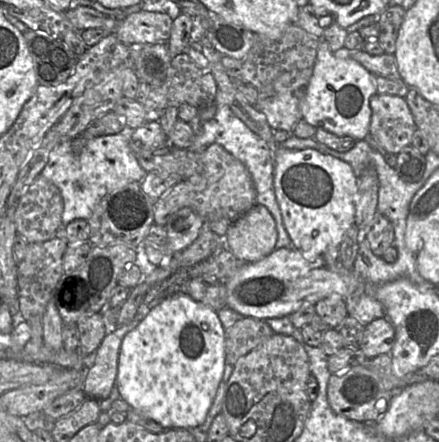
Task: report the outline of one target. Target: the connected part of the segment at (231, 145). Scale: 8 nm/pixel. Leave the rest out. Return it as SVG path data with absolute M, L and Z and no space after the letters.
M217 89L214 104L216 106L214 117L211 120L204 121L202 133L199 136L194 134L194 141L187 150L191 152L203 152L209 145L216 143L239 160L251 175L256 191L256 205L264 206L274 219L277 231L275 249L290 248L292 246L291 239L285 230L280 209L275 198L273 187L273 160L266 142L235 116L222 91L219 89Z

